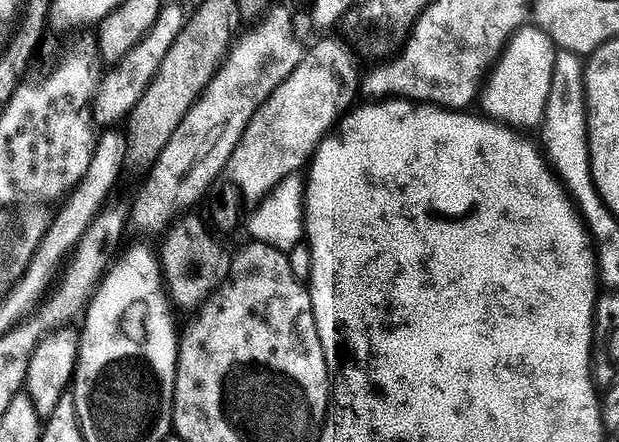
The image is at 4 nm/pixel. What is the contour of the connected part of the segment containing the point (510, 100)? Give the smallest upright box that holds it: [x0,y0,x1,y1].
[481,25,557,129]

